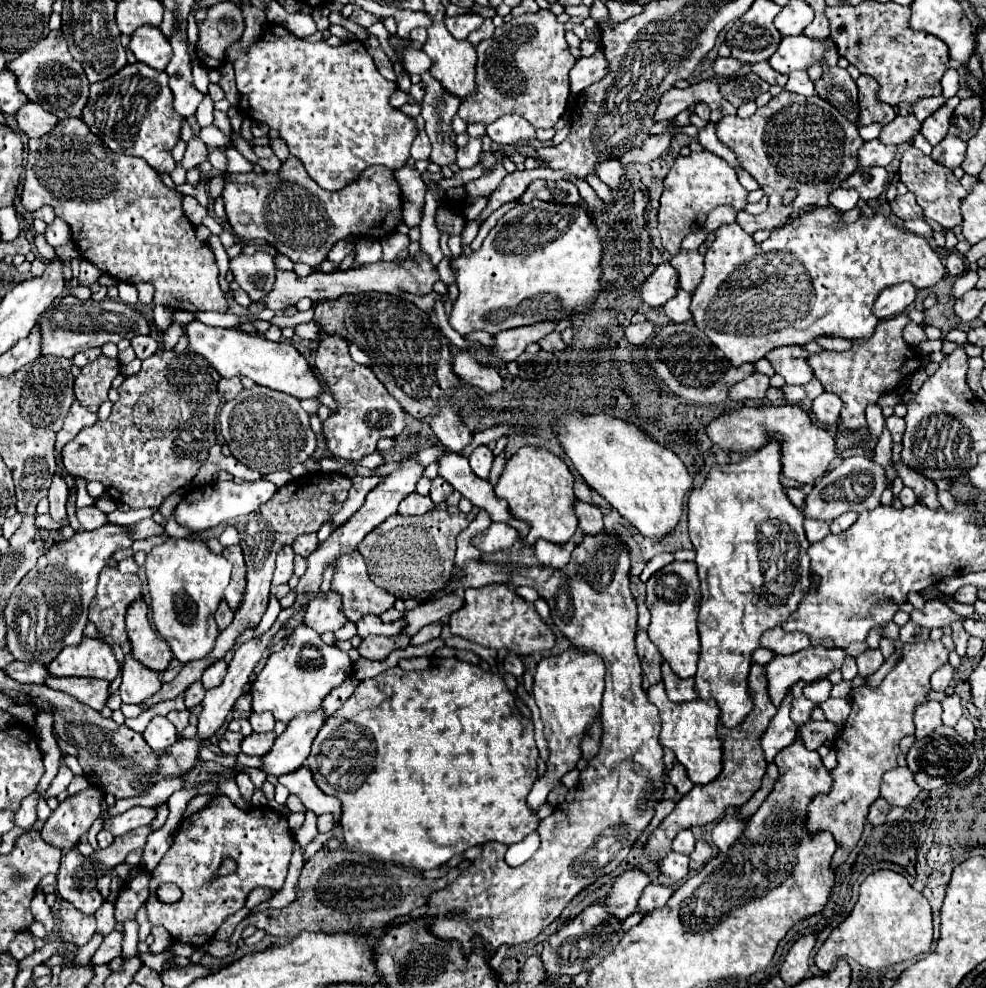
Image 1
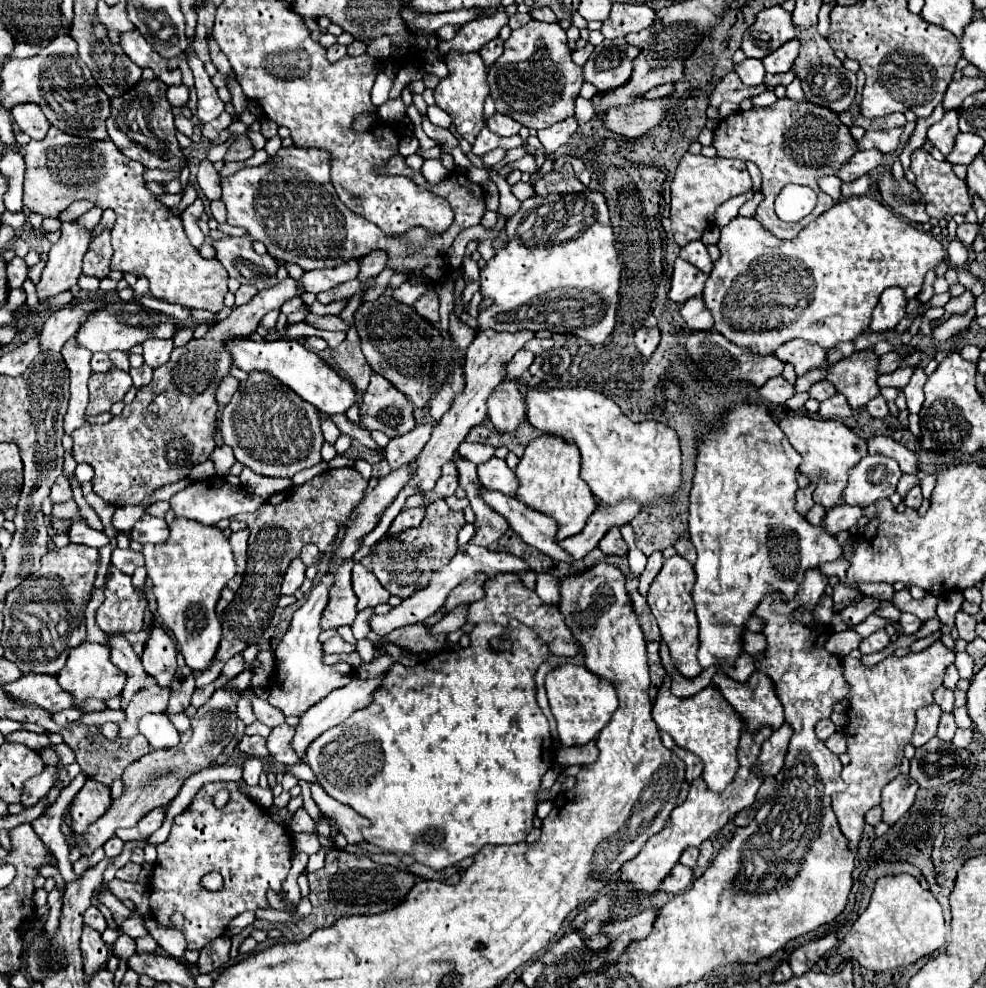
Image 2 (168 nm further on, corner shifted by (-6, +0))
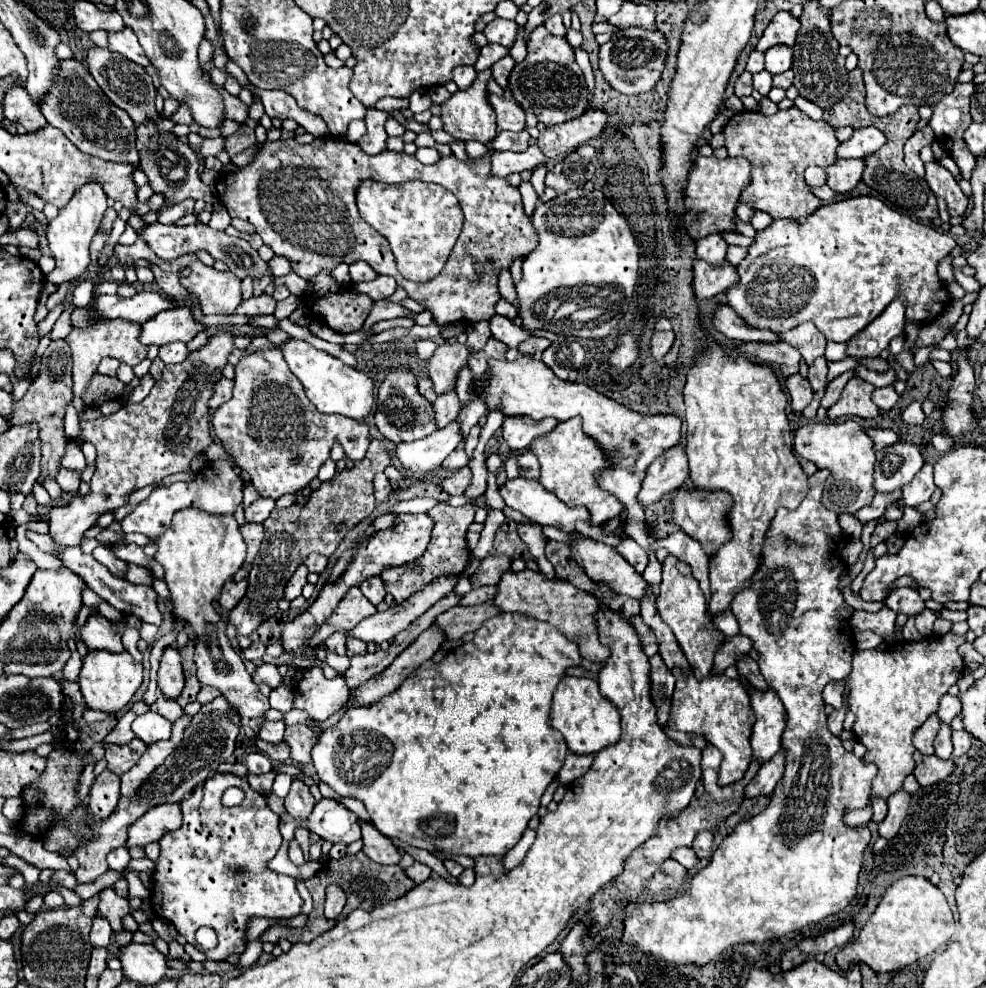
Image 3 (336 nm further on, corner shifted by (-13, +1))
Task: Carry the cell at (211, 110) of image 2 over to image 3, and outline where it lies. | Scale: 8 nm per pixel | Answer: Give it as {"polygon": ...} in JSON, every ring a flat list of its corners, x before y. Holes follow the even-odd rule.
{"polygon":[[218,88,220,92,222,92,222,98,226,100,224,102,224,106,226,106,226,118,230,118,230,120,234,120,234,122,238,122,238,124,244,124,246,120,248,120,248,106,246,104,242,104,242,100,240,98,234,98,234,96,230,96,224,88]]}

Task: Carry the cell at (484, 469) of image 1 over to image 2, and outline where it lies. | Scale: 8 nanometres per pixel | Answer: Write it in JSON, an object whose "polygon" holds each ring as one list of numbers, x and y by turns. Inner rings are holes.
{"polygon":[[491,457,489,461,477,465,477,473,479,473,479,481,483,487,515,497,519,483,517,483,515,473,507,467,507,463,503,459]]}

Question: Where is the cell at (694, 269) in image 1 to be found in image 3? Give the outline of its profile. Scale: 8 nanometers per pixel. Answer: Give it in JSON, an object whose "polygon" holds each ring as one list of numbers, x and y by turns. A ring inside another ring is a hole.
{"polygon":[[710,234,696,242,696,256,708,264,720,264,726,258,728,244,720,234]]}

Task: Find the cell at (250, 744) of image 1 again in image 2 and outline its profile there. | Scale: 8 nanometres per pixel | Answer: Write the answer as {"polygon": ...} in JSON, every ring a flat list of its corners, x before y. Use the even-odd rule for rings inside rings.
{"polygon":[[283,723,281,727,275,727,271,731,271,735,267,737,267,749,269,749,269,755,283,763,283,765,295,765,299,763,299,757,295,755,295,751,289,747,291,743,291,737,293,737,295,729,289,727,287,723]]}

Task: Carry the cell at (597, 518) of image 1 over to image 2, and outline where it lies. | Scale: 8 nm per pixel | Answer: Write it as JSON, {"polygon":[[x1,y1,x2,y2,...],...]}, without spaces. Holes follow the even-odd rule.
{"polygon":[[609,529,609,533,605,533,605,537,599,541,599,549,607,555,611,555,611,553,625,555,627,553,627,545,625,545,619,529]]}

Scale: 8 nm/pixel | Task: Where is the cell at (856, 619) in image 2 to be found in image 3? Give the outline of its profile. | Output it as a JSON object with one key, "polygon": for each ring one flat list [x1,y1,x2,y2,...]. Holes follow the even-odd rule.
{"polygon":[[914,588,892,590,892,594,886,598,886,606,890,610,894,610,898,614,906,614,906,616,916,616,926,608,924,600,920,598,920,594]]}

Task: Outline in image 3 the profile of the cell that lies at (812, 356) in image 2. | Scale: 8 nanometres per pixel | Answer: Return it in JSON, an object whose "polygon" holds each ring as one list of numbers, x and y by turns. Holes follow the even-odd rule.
{"polygon":[[804,322,788,332,782,334,782,340,788,342,790,346,794,346,796,350,800,350,802,358,806,360,806,364,810,366,818,356,824,356,824,348,826,348,826,340,824,336,818,332,818,328,812,322]]}

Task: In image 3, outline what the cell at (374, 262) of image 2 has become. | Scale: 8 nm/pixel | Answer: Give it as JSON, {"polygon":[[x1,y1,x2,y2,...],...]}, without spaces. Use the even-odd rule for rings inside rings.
{"polygon":[[354,262,350,266,350,278,352,282,368,282,368,280,374,280,378,274,366,264,366,262]]}

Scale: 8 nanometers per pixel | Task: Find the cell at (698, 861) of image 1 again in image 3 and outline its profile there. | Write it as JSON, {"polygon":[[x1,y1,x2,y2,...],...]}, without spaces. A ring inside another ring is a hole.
{"polygon":[[704,830,692,842,692,850,696,852,696,856,700,860,704,860,704,858,710,858,710,852,712,852,710,848,712,848,712,832,710,830]]}

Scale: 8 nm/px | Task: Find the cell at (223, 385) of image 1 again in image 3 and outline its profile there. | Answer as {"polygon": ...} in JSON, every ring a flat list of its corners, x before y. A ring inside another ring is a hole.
{"polygon":[[222,378,222,380,218,380,216,382,216,388,214,388,214,396,210,398,210,408,212,410,216,410,218,406,222,406,224,402,228,402,230,398,232,398,232,386,234,386,234,382,232,380,228,380,228,378]]}

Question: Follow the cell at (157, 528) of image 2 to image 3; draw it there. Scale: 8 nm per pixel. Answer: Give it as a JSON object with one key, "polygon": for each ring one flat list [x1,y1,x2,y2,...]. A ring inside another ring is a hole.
{"polygon":[[216,460,204,470,200,470,190,482,174,482,170,486,156,488,144,502,140,502,134,512,130,512,122,520,122,530,126,534,140,532,148,538,160,536,168,530,168,524,172,522,172,514,180,508,200,508,210,514,234,514,236,506,242,502,242,478,234,472,234,466,226,460]]}

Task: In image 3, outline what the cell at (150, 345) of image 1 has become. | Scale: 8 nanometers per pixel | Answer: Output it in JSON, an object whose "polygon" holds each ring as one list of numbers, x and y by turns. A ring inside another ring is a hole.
{"polygon":[[174,342,174,344,160,348,160,358,164,364,178,364,178,362,186,360,188,354,190,354,190,350,186,348,184,342]]}

